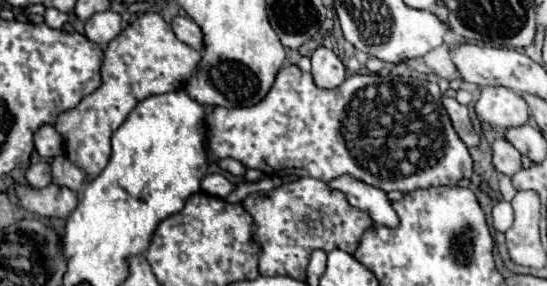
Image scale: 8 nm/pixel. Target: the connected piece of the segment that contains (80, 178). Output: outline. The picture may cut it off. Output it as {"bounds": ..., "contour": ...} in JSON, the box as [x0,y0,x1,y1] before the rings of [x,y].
{"bounds":[52,156,86,190],"contour":[[[56,156],[52,160],[52,182],[58,186],[68,186],[70,190],[80,190],[86,182],[86,172],[70,162],[66,156]]]}

